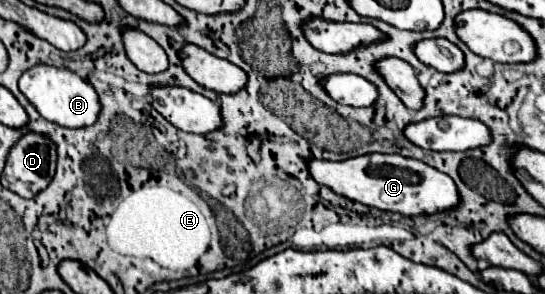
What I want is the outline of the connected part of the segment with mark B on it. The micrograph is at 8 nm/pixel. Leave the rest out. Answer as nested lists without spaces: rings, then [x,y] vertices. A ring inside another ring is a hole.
[[[37,64],[29,68],[21,80],[19,80],[19,90],[29,98],[29,102],[37,108],[37,112],[43,118],[49,118],[49,122],[55,122],[65,128],[85,128],[97,122],[101,104],[99,104],[99,94],[91,86],[89,80],[81,78],[69,68],[57,68],[57,66],[45,66]]]

